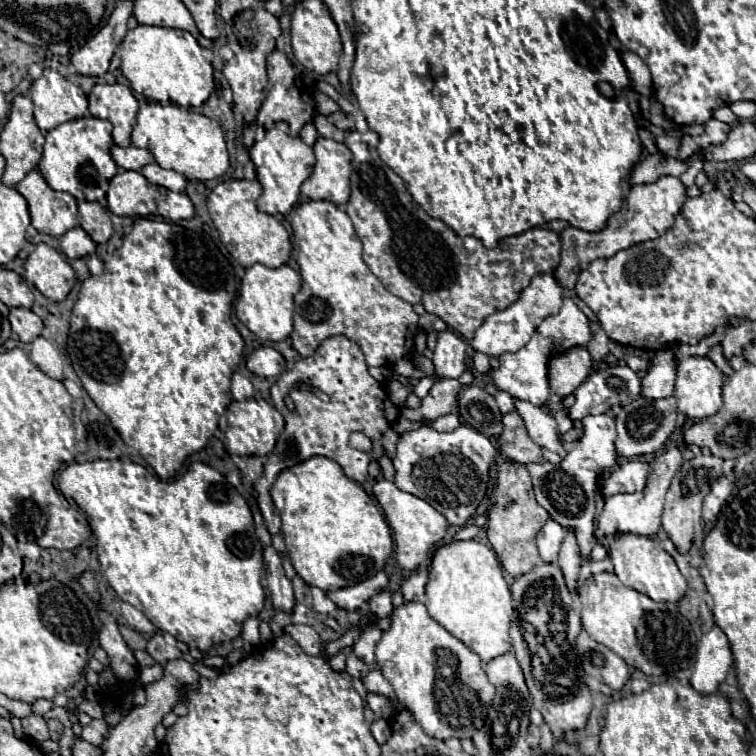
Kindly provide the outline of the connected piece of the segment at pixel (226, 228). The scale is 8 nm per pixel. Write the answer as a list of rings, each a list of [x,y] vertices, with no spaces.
[[[230,180],[218,184],[208,194],[206,204],[222,244],[244,268],[250,268],[256,262],[268,268],[278,268],[288,262],[292,246],[284,226],[274,216],[258,212],[256,200],[260,194],[262,194],[262,184],[258,180]]]

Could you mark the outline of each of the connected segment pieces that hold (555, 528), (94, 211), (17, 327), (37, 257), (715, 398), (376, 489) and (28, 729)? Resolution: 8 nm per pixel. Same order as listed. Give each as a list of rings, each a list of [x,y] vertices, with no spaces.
[[[548,518],[546,524],[540,528],[540,532],[538,532],[538,550],[540,550],[540,558],[544,562],[546,560],[556,562],[558,548],[560,548],[560,542],[562,542],[564,534],[566,534],[566,530],[554,518]]]
[[[78,202],[78,212],[82,218],[82,228],[88,232],[88,236],[96,242],[108,242],[112,236],[112,222],[108,212],[98,202]]]
[[[12,308],[10,310],[10,324],[12,324],[12,332],[24,344],[38,338],[44,328],[42,320],[28,308]]]
[[[36,244],[24,262],[24,280],[32,282],[46,298],[62,302],[72,290],[76,276],[66,258],[48,244]]]
[[[688,356],[676,368],[678,410],[688,418],[708,418],[722,406],[724,374],[706,356]]]
[[[378,478],[374,482],[372,494],[380,502],[380,506],[384,510],[384,516],[386,516],[386,522],[392,528],[392,534],[394,534],[394,540],[396,540],[396,562],[404,570],[410,570],[410,572],[416,570],[426,560],[430,546],[444,538],[446,528],[448,528],[448,520],[440,512],[436,512],[428,502],[398,490],[394,486],[394,482],[390,482],[386,478]]]
[[[30,714],[26,718],[22,718],[22,730],[26,736],[42,742],[48,738],[48,728],[46,728],[46,722],[42,716],[36,716],[36,714]]]

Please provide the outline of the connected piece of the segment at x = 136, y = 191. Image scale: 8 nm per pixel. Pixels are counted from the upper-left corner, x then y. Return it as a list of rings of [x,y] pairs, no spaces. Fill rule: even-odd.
[[[122,170],[110,180],[110,190],[106,192],[108,210],[118,216],[154,214],[154,192],[156,186],[150,184],[140,172]]]

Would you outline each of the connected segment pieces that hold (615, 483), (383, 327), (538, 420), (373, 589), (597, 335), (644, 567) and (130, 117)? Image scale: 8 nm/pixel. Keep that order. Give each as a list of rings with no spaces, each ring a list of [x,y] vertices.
[[[630,460],[630,462],[620,464],[620,468],[610,470],[610,474],[602,478],[602,486],[600,486],[602,494],[606,498],[610,498],[620,492],[642,490],[646,484],[646,468],[648,468],[648,464],[640,462],[640,460]]]
[[[310,200],[294,210],[290,226],[293,232],[293,253],[302,276],[302,288],[294,296],[294,330],[290,334],[292,348],[302,358],[306,358],[316,352],[322,340],[342,334],[362,348],[368,366],[392,368],[400,358],[412,358],[414,338],[418,334],[418,314],[412,310],[412,304],[392,296],[364,264],[362,242],[358,240],[348,214],[340,212],[332,202]]]
[[[514,400],[514,406],[516,406],[516,412],[522,416],[530,438],[538,446],[548,448],[560,456],[566,454],[562,442],[558,440],[558,424],[552,414],[546,414],[542,408],[524,400]]]
[[[378,572],[374,578],[368,578],[364,582],[358,582],[354,586],[348,586],[348,588],[340,588],[340,590],[334,590],[334,592],[328,592],[328,598],[338,606],[338,608],[344,608],[344,610],[360,610],[366,606],[366,602],[386,590],[388,586],[388,576],[386,572]]]
[[[594,324],[594,340],[590,340],[590,344],[588,344],[588,352],[592,354],[592,358],[594,358],[596,362],[604,360],[606,354],[610,352],[610,350],[608,350],[608,336],[606,336],[606,332],[600,328],[600,324]]]
[[[618,534],[612,542],[610,558],[614,564],[614,574],[624,586],[646,594],[656,602],[678,602],[686,592],[686,578],[680,574],[674,558],[662,548],[656,538]]]
[[[96,84],[92,88],[92,92],[88,94],[88,102],[90,102],[90,114],[94,118],[102,118],[102,120],[112,122],[114,144],[130,146],[130,132],[132,132],[134,118],[136,118],[136,112],[138,112],[138,100],[132,96],[132,90],[124,84]]]

